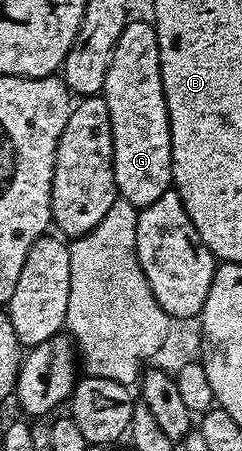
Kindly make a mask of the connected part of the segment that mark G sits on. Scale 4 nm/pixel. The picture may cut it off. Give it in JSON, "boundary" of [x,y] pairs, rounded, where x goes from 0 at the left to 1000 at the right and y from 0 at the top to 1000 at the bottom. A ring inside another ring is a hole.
{"boundary":[[[525,47],[512,71],[496,71],[496,89],[479,89],[421,208],[463,266],[471,406],[488,437],[550,457],[603,459],[707,421],[719,399],[702,368],[702,251],[661,169],[661,106],[624,51]]]}

